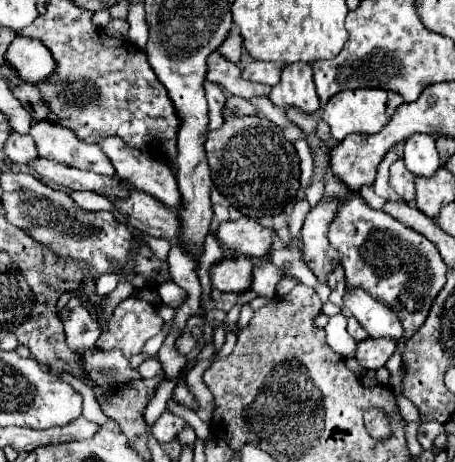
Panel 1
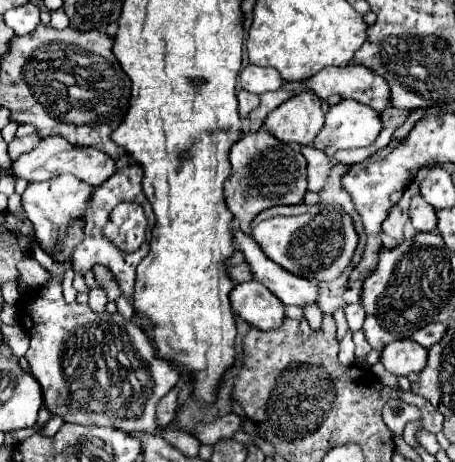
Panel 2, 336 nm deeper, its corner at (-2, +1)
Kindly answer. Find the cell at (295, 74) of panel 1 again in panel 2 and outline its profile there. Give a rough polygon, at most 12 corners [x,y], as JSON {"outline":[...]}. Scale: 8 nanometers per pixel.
{"outline":[[304,91],[264,125],[284,143],[310,145],[324,125],[322,101]]}

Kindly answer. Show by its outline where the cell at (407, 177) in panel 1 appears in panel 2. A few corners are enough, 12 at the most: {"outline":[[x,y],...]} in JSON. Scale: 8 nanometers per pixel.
{"outline":[[420,195],[412,197],[408,215],[416,231],[434,231],[436,213]]}

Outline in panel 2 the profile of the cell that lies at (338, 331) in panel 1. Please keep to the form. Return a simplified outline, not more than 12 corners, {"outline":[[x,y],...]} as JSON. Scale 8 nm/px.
{"outline":[[346,305],[346,319],[352,331],[364,323],[360,305]]}

